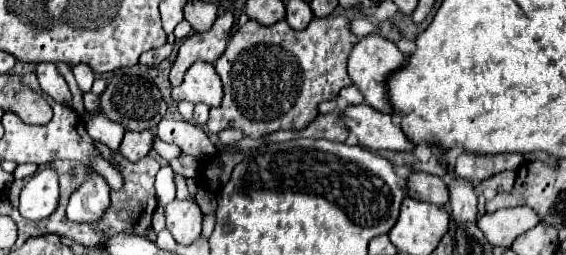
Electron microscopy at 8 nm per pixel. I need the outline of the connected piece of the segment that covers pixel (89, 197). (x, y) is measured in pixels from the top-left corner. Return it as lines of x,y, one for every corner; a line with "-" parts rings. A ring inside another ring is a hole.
91,170
91,178
71,196
67,204
67,218
73,222
97,222
109,206
109,184
103,176

